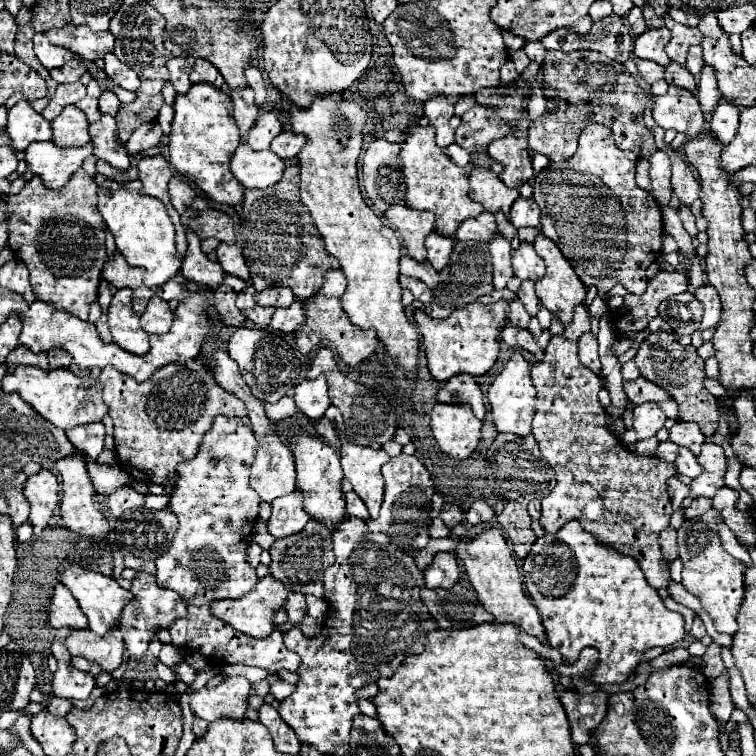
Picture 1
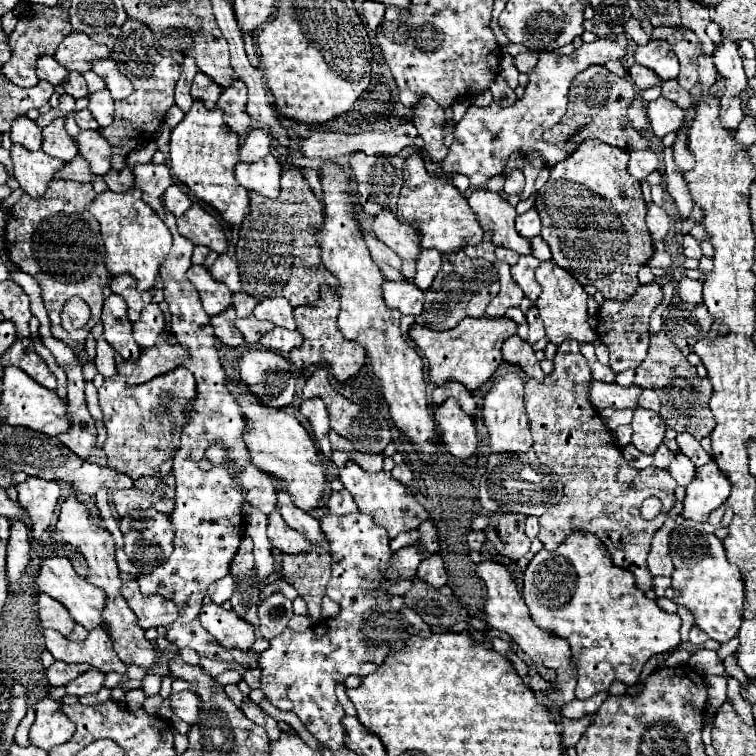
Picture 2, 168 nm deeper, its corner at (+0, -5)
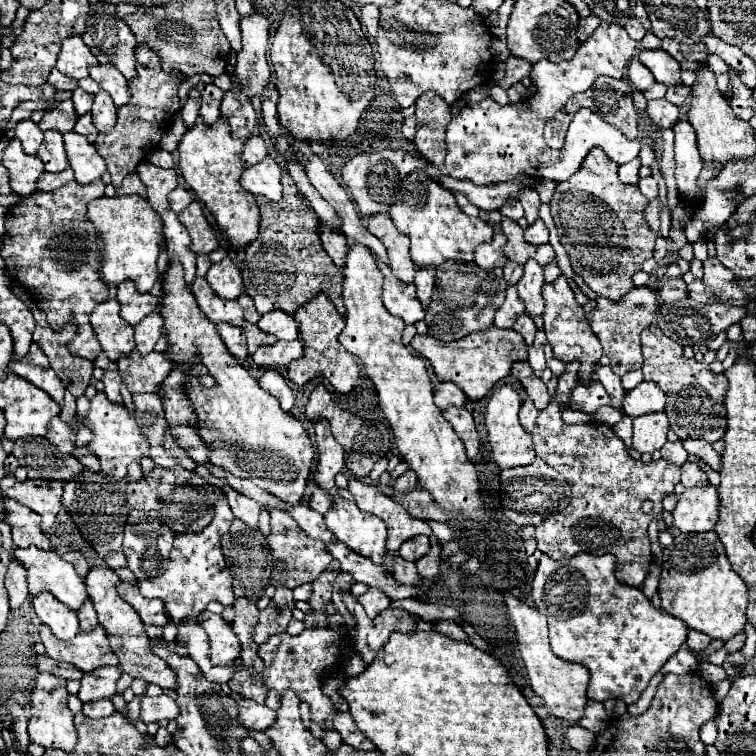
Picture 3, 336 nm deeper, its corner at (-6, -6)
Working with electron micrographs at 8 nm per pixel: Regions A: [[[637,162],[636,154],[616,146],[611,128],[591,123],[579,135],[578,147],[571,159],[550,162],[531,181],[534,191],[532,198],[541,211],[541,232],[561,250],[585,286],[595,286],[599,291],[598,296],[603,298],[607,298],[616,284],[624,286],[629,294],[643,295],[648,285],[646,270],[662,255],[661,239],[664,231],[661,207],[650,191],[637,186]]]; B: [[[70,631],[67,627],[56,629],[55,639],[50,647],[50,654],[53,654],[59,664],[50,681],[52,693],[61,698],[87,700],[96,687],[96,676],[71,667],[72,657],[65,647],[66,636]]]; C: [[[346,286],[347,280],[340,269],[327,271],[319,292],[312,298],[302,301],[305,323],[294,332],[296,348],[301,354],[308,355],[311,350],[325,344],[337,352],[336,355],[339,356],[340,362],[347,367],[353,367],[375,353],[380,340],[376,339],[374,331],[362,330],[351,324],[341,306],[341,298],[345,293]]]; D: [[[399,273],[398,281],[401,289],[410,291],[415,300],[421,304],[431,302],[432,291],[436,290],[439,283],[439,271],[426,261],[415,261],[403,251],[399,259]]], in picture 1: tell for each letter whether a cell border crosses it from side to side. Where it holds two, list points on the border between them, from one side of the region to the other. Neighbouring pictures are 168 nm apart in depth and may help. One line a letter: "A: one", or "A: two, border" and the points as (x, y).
A: one
B: one
C: one
D: two, border (400, 275), (420, 279), (432, 290)

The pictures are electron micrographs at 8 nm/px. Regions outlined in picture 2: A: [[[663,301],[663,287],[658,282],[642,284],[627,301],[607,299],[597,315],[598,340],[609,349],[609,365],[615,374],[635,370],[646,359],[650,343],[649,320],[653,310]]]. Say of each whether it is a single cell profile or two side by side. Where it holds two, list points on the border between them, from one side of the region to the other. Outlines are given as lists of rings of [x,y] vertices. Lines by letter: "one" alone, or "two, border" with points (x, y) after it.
A: one

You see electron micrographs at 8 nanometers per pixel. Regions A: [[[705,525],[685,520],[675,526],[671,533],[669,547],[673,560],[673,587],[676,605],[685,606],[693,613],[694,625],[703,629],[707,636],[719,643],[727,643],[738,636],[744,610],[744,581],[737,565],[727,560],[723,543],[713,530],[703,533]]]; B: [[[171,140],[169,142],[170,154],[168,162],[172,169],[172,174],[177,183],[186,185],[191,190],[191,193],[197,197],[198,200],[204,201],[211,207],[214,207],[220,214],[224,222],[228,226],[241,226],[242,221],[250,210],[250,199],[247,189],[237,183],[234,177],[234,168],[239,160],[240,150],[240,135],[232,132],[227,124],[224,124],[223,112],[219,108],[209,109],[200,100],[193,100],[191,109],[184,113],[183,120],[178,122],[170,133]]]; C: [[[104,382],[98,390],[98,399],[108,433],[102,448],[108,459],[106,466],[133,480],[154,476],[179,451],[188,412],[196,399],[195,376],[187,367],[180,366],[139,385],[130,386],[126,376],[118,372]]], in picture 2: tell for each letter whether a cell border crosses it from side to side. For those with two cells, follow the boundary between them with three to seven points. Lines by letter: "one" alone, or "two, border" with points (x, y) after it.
A: one
B: one
C: one

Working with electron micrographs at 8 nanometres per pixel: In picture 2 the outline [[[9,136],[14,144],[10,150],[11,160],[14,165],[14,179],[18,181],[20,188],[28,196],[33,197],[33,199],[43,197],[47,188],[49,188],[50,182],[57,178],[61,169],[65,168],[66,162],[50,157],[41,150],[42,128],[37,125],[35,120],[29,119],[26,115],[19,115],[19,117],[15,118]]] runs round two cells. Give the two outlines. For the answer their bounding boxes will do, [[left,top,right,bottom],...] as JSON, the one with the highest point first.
[[9,115,42,151],[10,144,66,199]]

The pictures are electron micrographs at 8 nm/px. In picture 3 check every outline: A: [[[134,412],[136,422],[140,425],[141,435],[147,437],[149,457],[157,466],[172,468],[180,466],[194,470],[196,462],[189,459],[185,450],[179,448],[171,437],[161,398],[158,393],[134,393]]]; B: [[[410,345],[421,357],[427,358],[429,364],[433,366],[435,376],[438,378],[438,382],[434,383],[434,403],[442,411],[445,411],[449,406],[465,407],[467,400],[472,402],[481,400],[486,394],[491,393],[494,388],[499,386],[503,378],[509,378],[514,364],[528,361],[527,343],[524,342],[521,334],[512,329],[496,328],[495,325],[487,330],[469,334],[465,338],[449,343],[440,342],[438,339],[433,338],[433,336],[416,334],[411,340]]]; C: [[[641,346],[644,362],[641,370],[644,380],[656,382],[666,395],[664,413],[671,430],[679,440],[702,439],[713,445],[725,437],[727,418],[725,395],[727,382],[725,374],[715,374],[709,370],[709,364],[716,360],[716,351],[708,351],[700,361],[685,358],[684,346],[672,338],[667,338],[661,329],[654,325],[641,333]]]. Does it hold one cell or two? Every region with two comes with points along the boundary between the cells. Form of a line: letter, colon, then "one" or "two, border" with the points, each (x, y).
A: one
B: two, border (438, 381), (452, 381), (468, 399)
C: one

